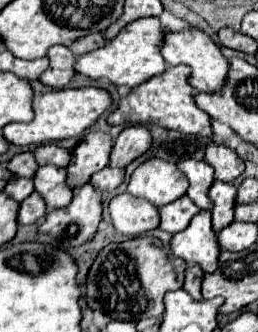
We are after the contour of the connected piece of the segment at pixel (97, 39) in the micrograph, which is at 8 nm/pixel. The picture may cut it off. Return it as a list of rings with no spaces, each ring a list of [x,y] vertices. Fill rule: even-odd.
[[[90,33],[90,35],[82,37],[82,39],[76,39],[76,41],[70,45],[70,49],[72,49],[72,53],[76,53],[76,55],[84,55],[84,53],[90,53],[90,51],[94,51],[94,49],[100,49],[104,43],[106,43],[104,33]]]

